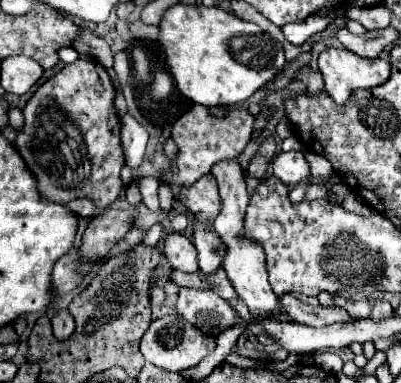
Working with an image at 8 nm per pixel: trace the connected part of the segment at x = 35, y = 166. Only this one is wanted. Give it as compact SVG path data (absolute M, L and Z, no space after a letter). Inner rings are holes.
M76 61L64 65L62 71L52 75L38 91L30 97L28 105L24 107L24 129L18 133L16 149L26 161L28 169L38 181L38 191L58 205L66 205L74 199L90 199L96 207L106 209L122 191L120 171L126 165L124 151L120 145L120 117L114 109L114 95L116 89L106 73L106 69L90 61Z

